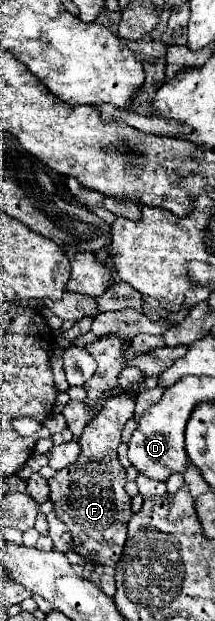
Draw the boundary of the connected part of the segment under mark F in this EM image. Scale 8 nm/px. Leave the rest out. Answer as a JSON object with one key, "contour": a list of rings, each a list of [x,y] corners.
{"contour":[[[129,393],[111,397],[85,427],[79,439],[81,455],[77,463],[61,469],[53,479],[49,479],[49,499],[55,503],[57,517],[61,517],[71,529],[73,549],[83,557],[93,557],[97,553],[99,565],[115,565],[121,559],[127,537],[127,523],[133,517],[131,497],[125,491],[127,473],[117,459],[117,445],[121,443],[123,425],[133,419],[133,415],[135,401]]]}

